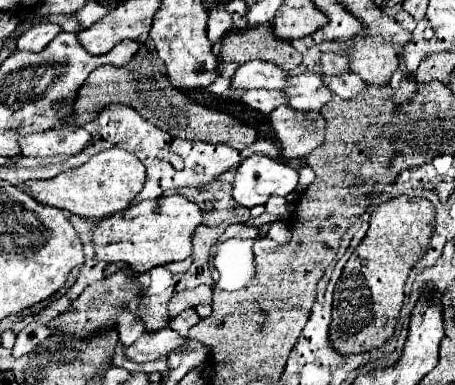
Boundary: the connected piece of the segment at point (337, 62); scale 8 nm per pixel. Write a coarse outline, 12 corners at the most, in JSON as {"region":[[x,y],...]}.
{"region":[[337,53],[321,55],[321,69],[327,75],[347,73],[347,63]]}

